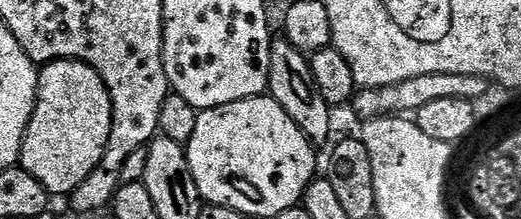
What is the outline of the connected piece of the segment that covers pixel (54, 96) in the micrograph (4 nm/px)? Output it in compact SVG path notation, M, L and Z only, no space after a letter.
M52 61L41 66L38 75L38 98L22 140L20 167L28 171L32 179L40 179L42 186L55 198L65 198L74 193L88 175L92 175L106 154L111 131L112 99L108 95L108 87L104 87L104 79L100 79L100 75L96 75L96 71L83 61Z

